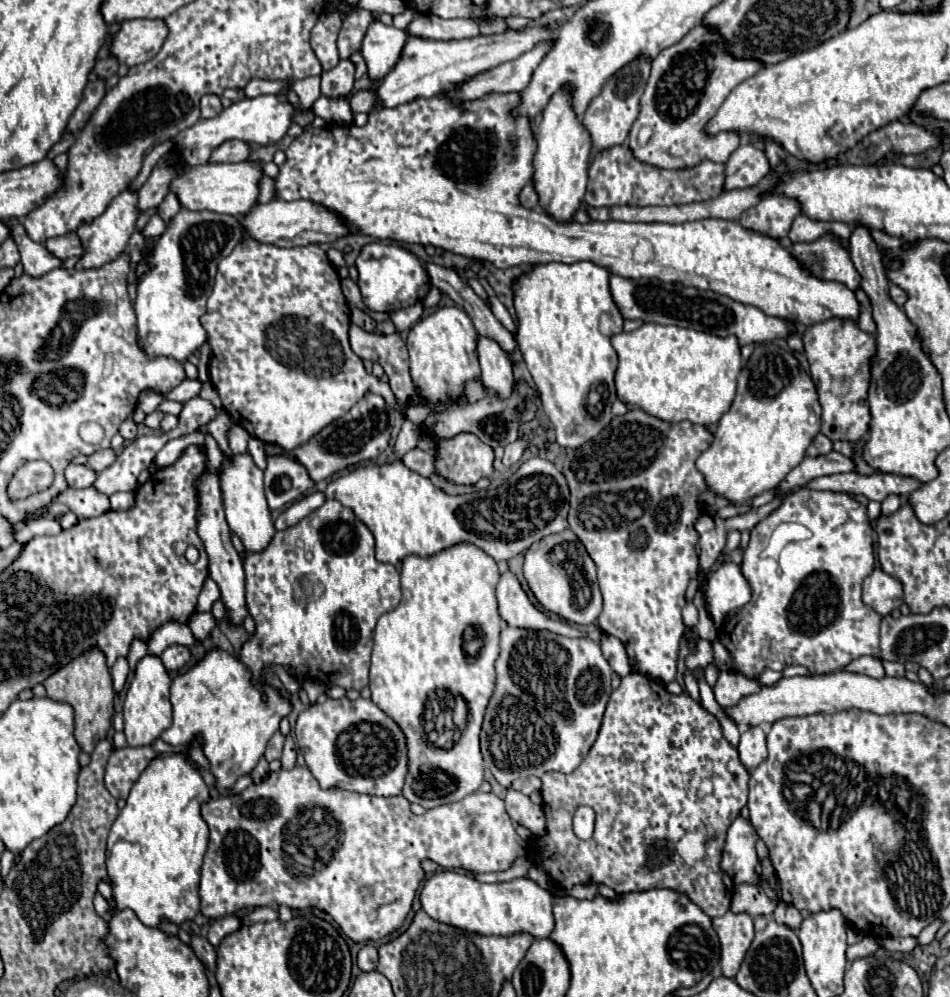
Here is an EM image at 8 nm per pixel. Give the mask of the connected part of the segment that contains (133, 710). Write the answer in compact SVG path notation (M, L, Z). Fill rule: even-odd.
M144 656L134 672L134 680L126 692L124 702L124 734L128 746L152 746L160 734L172 726L172 706L168 700L170 694L170 676L162 666L158 656Z

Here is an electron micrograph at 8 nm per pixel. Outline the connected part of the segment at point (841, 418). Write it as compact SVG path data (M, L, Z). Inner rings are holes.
M832 318L832 322L820 322L820 326L806 328L802 340L804 340L806 358L810 364L810 374L816 384L820 406L822 406L822 430L820 432L828 436L830 440L848 440L848 442L860 440L868 432L868 422L870 422L866 398L868 398L868 378L870 378L868 362L872 358L872 350L876 350L872 342L872 334L862 332L856 322L836 322L836 318Z

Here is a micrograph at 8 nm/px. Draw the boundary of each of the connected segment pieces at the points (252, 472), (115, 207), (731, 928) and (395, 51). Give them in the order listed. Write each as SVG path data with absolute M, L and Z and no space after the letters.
M250 454L234 456L232 460L224 458L222 470L220 470L220 484L222 484L222 500L224 500L224 510L226 510L226 520L230 530L240 536L246 554L264 552L270 546L276 534L276 528L274 528L274 520L264 496L262 470L256 468Z
M124 190L120 196L116 196L112 200L112 204L108 206L108 210L96 218L90 224L80 226L78 230L78 238L82 242L82 256L76 262L76 270L92 270L92 268L100 268L112 260L116 260L126 248L128 248L128 240L134 232L134 224L138 218L138 210L136 210L136 192Z
M724 914L712 918L712 926L720 938L720 968L722 976L734 978L740 970L748 946L754 938L754 924L748 914Z
M372 20L364 40L362 40L362 56L368 66L368 78L372 84L380 82L388 70L398 62L404 46L404 30L394 26L384 26L380 20Z

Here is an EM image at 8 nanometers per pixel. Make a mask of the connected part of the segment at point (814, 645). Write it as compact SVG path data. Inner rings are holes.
M800 488L796 492L792 492L790 496L786 496L782 500L782 504L770 514L766 516L762 522L758 522L752 530L750 530L750 544L748 548L744 550L744 558L742 558L742 574L744 578L750 582L750 588L752 588L752 600L738 612L738 622L734 624L732 632L728 634L728 640L730 644L726 644L732 660L734 660L734 670L738 670L740 674L744 674L746 678L750 680L756 680L766 668L770 670L778 670L782 672L786 666L794 666L794 664L800 664L800 666L806 666L810 672L816 672L816 674L828 674L828 672L836 672L840 668L844 668L848 662L864 656L864 654L870 654L870 656L878 656L880 654L880 648L878 648L878 630L880 630L880 620L882 616L876 614L872 608L864 606L862 602L862 582L866 576L870 576L870 572L874 570L874 530L870 526L870 520L866 516L866 506L852 500L848 494L836 494L836 492L820 492L820 490L812 490L812 488ZM788 520L796 520L800 524L804 524L806 528L812 530L812 538L804 540L804 542L792 542L788 544L782 552L780 552L780 558L778 562L774 562L772 558L760 558L758 554L764 550L772 530L782 524L782 522L788 522Z

